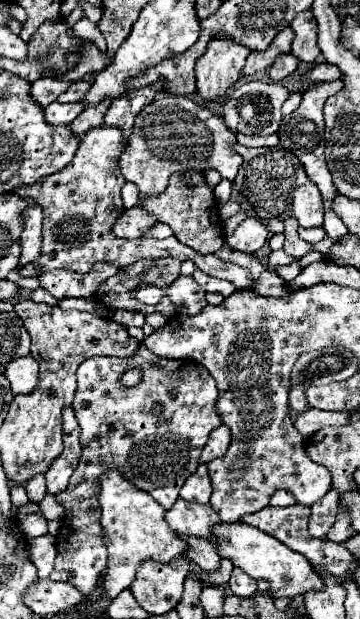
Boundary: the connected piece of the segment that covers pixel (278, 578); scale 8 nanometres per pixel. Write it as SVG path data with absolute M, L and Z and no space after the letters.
M219 522L213 526L211 530L211 536L213 536L213 544L219 552L221 558L227 558L233 562L233 566L239 566L243 572L247 572L251 578L259 580L267 580L269 586L271 586L271 594L277 598L287 598L287 596L299 596L299 594L305 594L309 590L321 590L325 588L323 586L323 580L321 576L315 572L315 568L311 566L311 562L289 550L285 544L277 542L277 538L249 526L249 524L243 524L243 522L237 522L237 524L225 524L225 522Z

